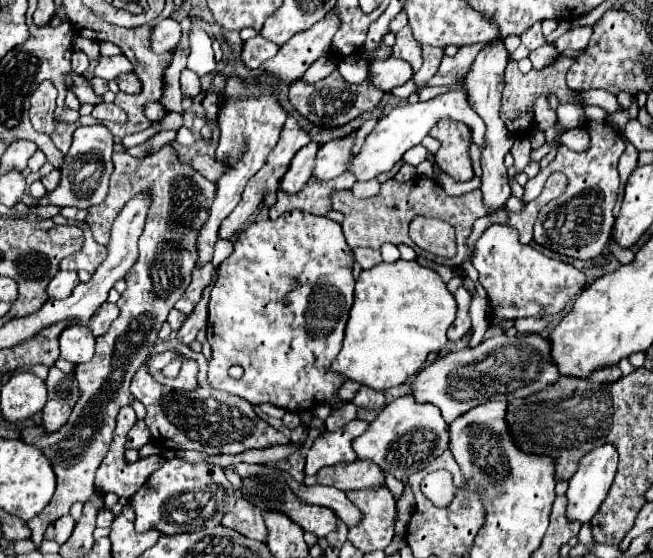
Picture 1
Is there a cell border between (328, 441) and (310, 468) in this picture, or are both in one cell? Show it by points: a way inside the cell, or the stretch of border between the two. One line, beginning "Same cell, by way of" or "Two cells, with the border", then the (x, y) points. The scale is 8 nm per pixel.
Same cell, by way of (318, 454)

